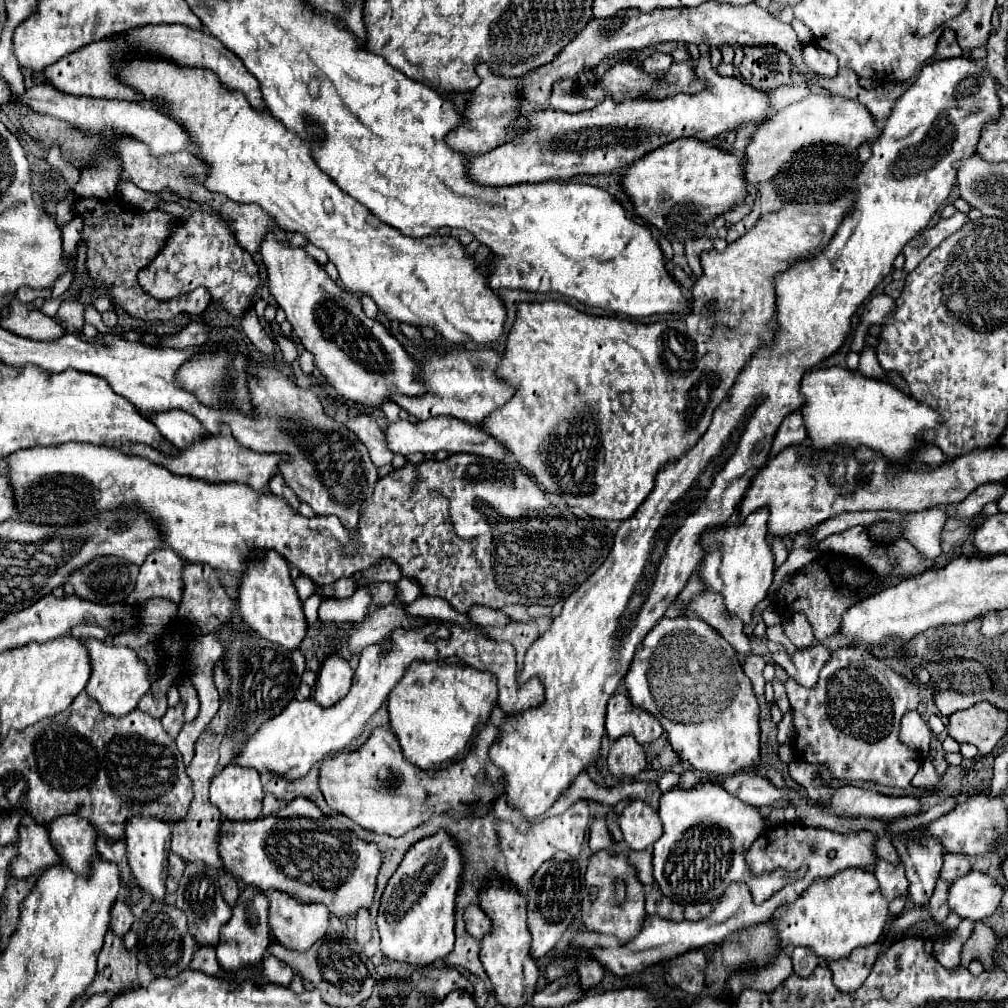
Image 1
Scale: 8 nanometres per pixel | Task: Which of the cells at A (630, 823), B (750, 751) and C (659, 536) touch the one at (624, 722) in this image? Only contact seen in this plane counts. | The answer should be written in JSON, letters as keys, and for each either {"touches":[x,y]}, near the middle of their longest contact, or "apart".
{"A":"apart","B":{"touches":[647,711]},"C":{"touches":[606,713]}}

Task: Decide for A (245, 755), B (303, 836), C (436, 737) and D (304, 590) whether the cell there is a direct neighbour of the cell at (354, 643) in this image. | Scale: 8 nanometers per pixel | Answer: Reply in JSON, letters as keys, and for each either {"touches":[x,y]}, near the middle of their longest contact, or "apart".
{"A":{"touches":[377,647]},"B":"apart","C":"apart","D":"apart"}

